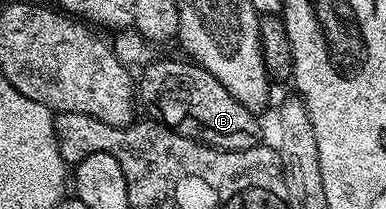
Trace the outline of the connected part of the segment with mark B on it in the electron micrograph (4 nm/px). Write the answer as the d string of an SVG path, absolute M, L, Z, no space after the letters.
M162 58L151 61L149 65L141 71L142 79L139 77L136 82L136 94L146 106L151 106L155 110L157 117L163 126L169 126L177 134L183 134L185 138L196 138L199 142L205 142L208 146L214 146L217 150L243 150L259 145L262 134L262 126L257 122L255 111L244 108L212 72L208 72L204 67L195 64L193 61L185 60L180 62L176 58Z

